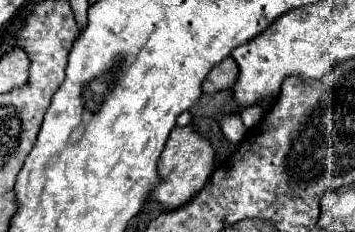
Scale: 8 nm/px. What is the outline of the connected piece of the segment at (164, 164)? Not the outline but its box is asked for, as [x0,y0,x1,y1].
[152,125,216,207]

